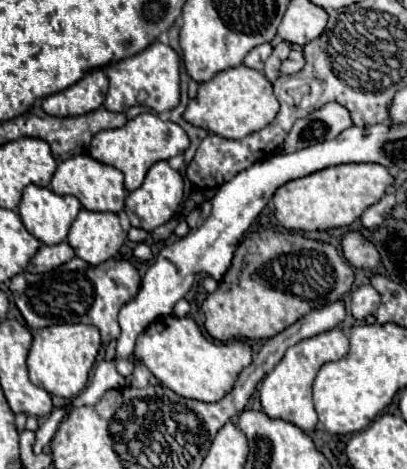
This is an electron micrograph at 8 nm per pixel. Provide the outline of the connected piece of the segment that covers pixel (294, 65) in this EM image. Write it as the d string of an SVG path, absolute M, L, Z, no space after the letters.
M292 50L292 52L290 52L290 56L282 62L280 70L282 70L282 74L298 74L298 72L304 68L304 64L306 64L306 60L304 60L302 52Z

